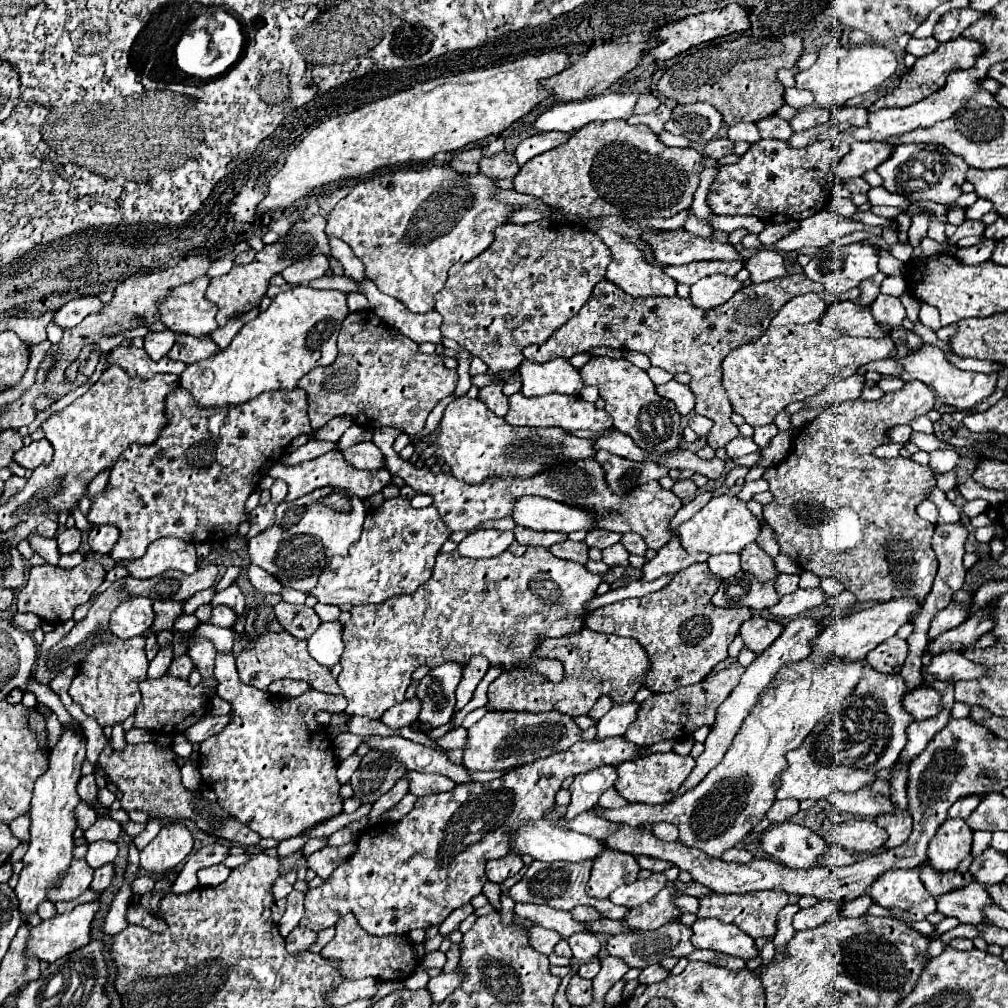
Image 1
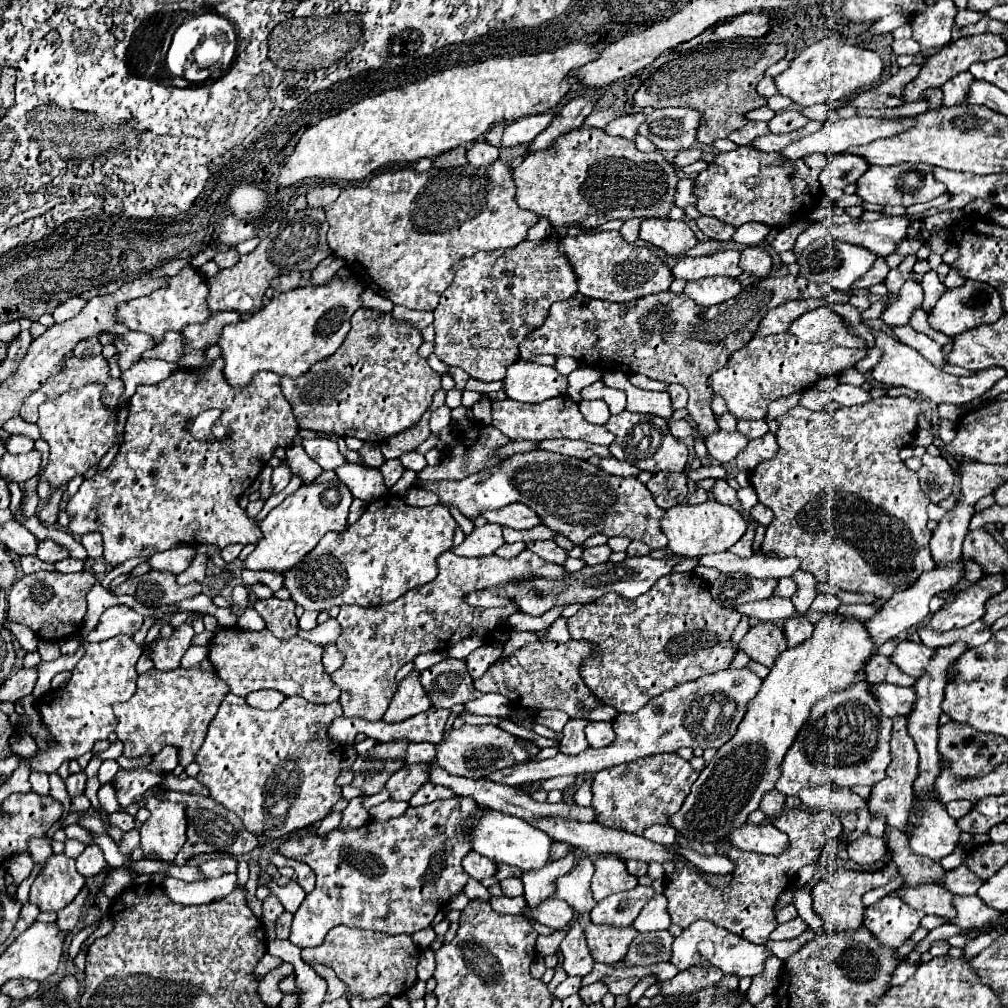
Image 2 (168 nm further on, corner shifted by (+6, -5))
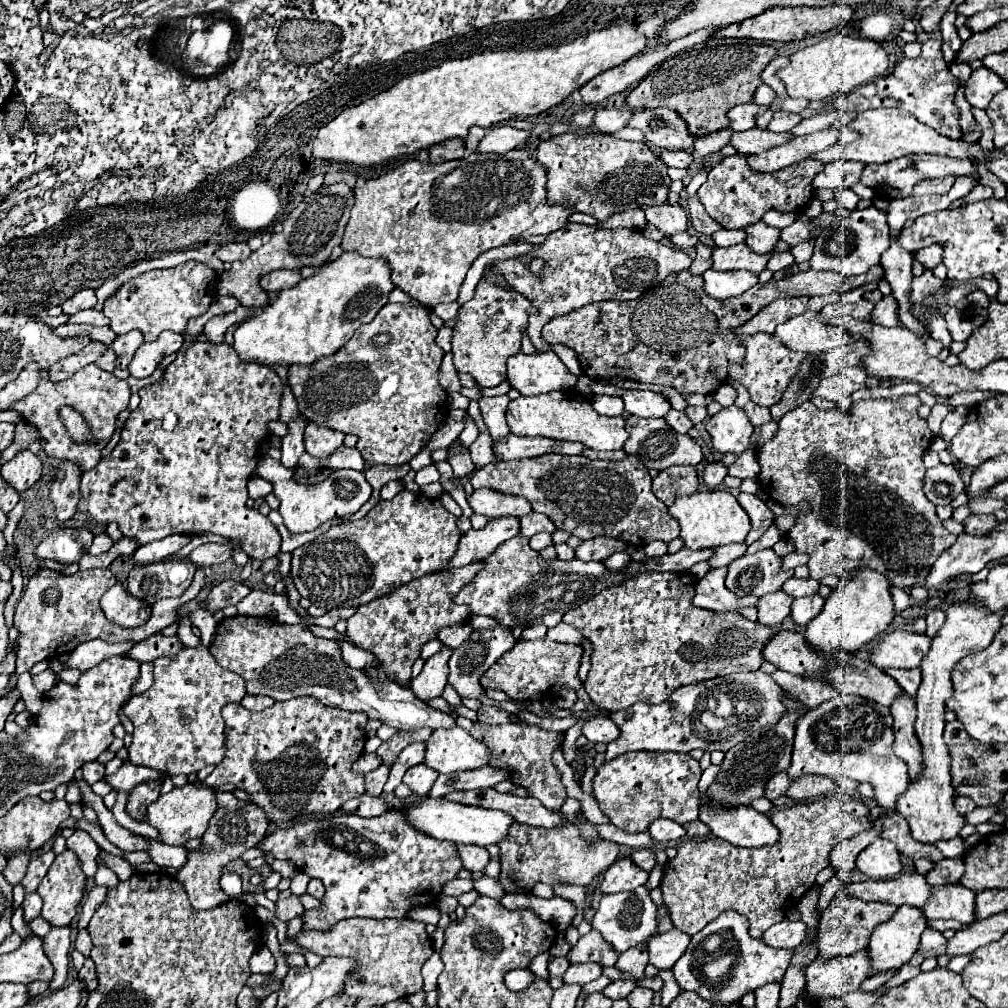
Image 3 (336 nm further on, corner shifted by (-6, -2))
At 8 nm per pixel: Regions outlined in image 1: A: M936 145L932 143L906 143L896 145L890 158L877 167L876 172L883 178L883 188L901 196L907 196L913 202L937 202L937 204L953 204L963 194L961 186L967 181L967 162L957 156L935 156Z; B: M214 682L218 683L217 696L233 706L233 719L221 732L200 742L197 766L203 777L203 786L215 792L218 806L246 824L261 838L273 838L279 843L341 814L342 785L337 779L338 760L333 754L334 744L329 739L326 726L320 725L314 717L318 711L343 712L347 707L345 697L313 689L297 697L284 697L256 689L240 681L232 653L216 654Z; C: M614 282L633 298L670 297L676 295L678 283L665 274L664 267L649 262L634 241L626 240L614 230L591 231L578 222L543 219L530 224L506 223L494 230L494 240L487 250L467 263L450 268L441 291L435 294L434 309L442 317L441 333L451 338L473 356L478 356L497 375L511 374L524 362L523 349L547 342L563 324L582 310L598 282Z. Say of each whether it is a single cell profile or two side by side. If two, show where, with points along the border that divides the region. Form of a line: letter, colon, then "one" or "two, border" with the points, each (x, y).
A: one
B: one
C: two, border (596, 231), (595, 233), (610, 250), (611, 254), (611, 261), (604, 273), (606, 279)

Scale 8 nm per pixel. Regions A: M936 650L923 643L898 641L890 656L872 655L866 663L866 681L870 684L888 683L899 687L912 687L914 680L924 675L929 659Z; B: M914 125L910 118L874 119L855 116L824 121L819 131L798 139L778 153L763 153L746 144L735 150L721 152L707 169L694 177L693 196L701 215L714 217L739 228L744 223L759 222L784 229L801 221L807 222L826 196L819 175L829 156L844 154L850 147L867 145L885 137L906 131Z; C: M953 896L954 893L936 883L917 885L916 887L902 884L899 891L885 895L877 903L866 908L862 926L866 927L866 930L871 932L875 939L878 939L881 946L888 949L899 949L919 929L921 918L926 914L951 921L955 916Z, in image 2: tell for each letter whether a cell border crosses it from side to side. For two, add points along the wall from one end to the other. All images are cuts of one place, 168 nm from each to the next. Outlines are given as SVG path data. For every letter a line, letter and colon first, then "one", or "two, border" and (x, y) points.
A: two, border (889, 656), (888, 658), (892, 662), (914, 679)
B: two, border (777, 154), (783, 159), (788, 160), (801, 158), (815, 152), (827, 153), (829, 155)
C: two, border (899, 891), (899, 896), (905, 903), (925, 914)

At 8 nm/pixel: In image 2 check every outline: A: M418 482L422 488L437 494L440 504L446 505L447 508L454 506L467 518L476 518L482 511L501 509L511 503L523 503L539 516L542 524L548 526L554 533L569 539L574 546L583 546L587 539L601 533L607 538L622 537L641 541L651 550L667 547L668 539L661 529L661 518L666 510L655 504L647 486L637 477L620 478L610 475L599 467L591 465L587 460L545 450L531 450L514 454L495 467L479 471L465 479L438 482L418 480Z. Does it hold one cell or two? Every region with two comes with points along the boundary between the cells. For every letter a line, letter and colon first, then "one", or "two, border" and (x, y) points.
A: one

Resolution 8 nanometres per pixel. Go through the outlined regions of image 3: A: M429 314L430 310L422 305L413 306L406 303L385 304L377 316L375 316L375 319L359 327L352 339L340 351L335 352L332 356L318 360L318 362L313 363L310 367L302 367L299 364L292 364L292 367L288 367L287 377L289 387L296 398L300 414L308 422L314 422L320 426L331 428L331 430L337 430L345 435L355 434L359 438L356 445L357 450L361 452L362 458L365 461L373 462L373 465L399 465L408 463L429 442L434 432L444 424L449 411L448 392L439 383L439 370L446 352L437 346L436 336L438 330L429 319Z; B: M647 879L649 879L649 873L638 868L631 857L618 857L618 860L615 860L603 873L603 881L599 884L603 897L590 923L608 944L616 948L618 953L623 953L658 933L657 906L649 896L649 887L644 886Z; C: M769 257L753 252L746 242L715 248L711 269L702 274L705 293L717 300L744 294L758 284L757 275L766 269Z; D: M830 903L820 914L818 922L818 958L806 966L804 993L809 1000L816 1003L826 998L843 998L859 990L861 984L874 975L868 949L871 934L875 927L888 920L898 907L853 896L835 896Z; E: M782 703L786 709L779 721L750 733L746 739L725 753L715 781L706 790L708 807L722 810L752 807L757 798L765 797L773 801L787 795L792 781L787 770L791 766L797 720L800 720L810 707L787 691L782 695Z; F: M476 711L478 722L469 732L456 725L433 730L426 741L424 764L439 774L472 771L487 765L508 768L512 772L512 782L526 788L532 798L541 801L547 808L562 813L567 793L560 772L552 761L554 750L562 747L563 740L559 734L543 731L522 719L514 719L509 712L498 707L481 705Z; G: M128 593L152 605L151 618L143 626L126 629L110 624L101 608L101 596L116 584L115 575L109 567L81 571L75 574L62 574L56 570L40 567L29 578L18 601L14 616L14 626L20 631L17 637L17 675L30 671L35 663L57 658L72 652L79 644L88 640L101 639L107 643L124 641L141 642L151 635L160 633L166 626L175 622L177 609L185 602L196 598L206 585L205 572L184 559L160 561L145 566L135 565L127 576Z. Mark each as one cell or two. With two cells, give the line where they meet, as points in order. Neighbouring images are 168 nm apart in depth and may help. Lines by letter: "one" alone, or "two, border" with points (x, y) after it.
A: one
B: two, border (643, 885), (630, 890), (603, 895)
C: two, border (711, 269), (722, 271), (744, 269), (756, 275)
D: two, border (867, 947), (865, 946), (846, 955), (818, 957)
E: two, border (786, 771), (777, 772), (766, 783), (765, 796)
F: two, border (469, 732), (478, 736), (491, 749), (489, 764)
G: two, border (198, 567), (181, 596), (173, 599), (165, 598), (152, 605)

